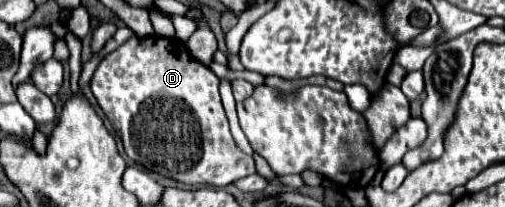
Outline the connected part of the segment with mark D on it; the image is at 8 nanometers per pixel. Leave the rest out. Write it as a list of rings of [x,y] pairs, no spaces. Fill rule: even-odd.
[[[134,37],[128,39],[122,47],[100,59],[90,81],[90,89],[98,105],[104,109],[112,127],[120,135],[124,151],[132,161],[140,163],[148,171],[180,183],[226,187],[236,179],[256,173],[256,169],[254,159],[240,153],[230,135],[218,87],[220,79],[210,67],[196,61],[178,39],[164,37],[144,37],[136,41]]]

